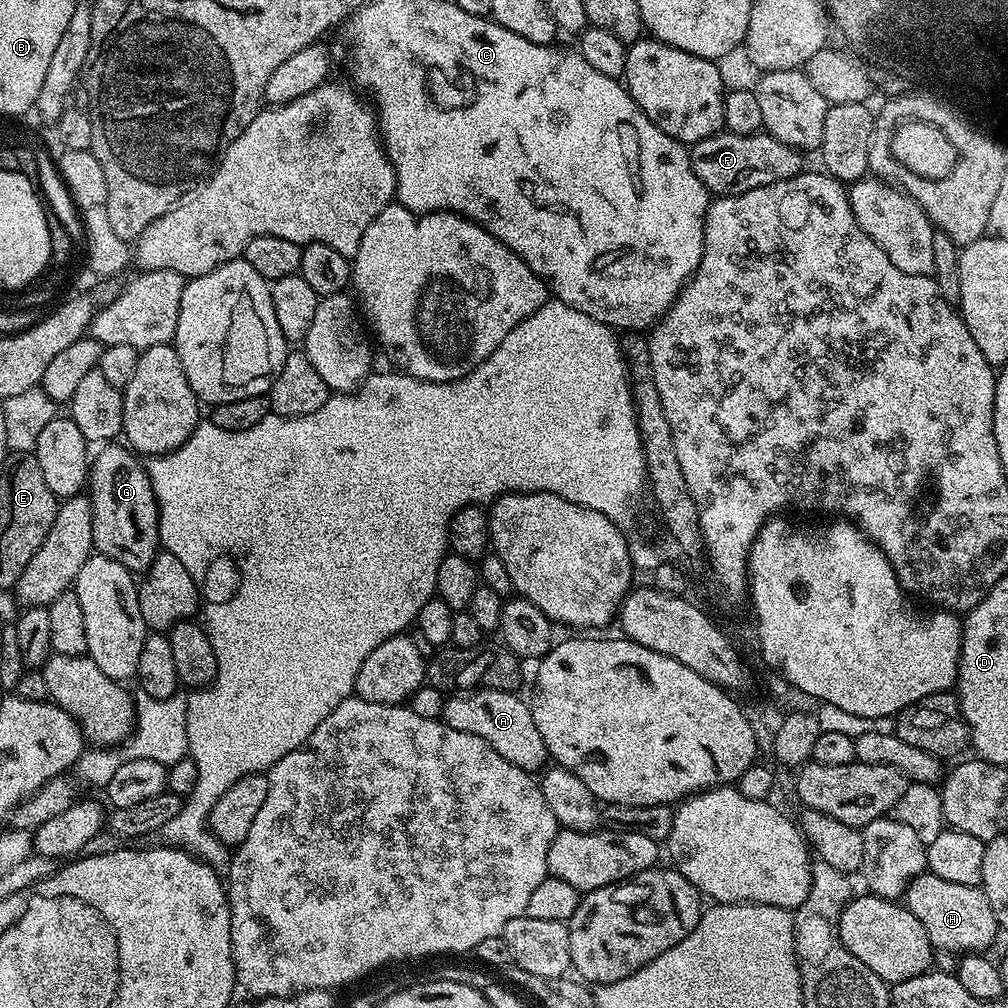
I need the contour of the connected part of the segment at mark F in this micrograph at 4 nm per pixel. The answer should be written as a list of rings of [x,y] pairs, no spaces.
[[[721,130],[710,138],[702,138],[691,145],[694,174],[717,197],[741,196],[746,190],[758,190],[758,186],[770,186],[786,178],[794,178],[805,171],[805,153],[761,130],[754,134],[734,134]]]

